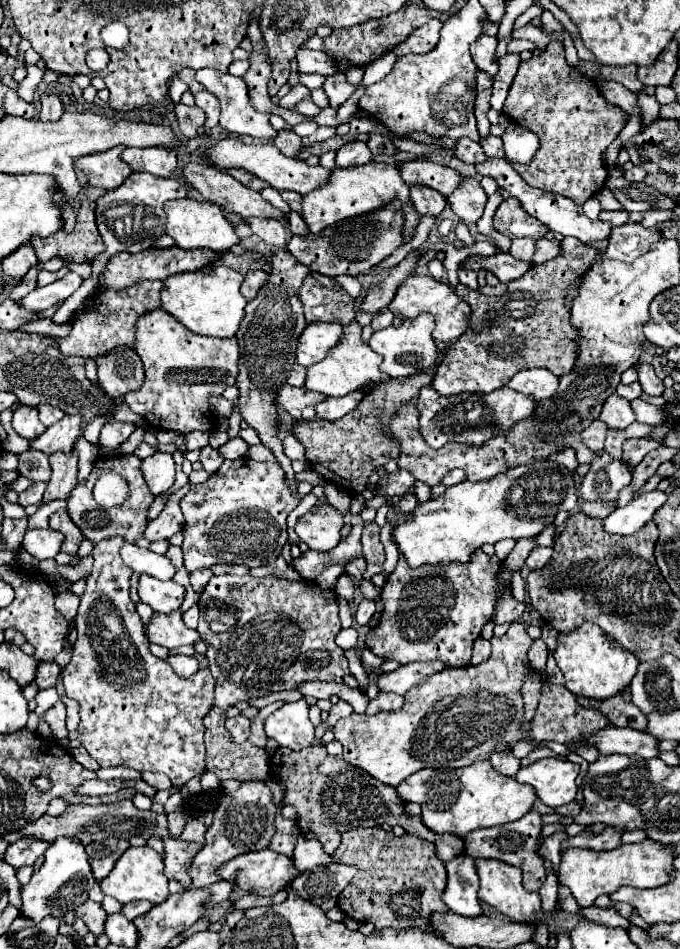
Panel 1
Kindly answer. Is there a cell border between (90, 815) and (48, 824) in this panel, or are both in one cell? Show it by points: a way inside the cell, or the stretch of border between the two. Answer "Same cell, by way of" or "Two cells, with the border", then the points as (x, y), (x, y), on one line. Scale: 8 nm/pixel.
Same cell, by way of (68, 823)

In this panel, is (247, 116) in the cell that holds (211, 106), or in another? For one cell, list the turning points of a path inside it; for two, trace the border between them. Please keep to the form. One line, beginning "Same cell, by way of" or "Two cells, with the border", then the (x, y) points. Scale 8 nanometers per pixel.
Two cells, with the border (192, 77), (195, 80), (197, 80), (199, 84), (202, 84), (205, 88), (207, 88), (208, 91), (211, 91), (219, 99), (221, 109), (219, 124)

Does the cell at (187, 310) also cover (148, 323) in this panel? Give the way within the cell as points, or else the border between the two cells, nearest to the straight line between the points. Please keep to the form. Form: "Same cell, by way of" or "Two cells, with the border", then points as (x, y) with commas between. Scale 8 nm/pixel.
Two cells, with the border (160, 307), (173, 316), (177, 322), (183, 324), (185, 328), (195, 332), (195, 334), (217, 338), (235, 337)

